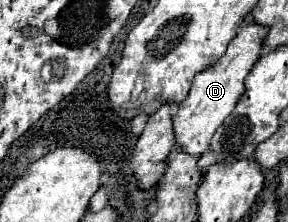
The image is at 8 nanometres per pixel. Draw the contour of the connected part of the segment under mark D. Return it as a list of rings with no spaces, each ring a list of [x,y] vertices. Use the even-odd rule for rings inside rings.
[[[247,24],[239,28],[239,34],[231,40],[225,56],[217,60],[213,68],[207,68],[205,72],[197,74],[193,78],[193,86],[189,96],[177,106],[177,112],[173,116],[173,132],[177,146],[187,154],[201,154],[209,150],[209,140],[217,126],[233,112],[233,104],[237,104],[241,92],[245,90],[245,76],[253,68],[253,64],[259,60],[263,50],[263,38],[267,28],[259,24]]]

